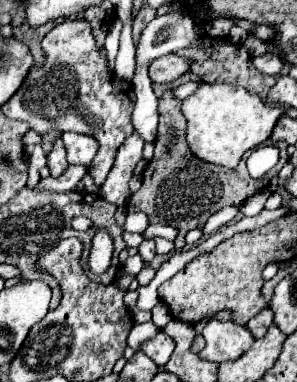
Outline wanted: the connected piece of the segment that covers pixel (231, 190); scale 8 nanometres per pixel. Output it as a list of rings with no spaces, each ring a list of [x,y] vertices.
[[[172,88],[164,90],[164,94],[160,96],[158,112],[166,114],[166,126],[168,126],[168,130],[174,128],[178,132],[178,142],[174,144],[172,152],[168,154],[166,152],[168,134],[160,136],[160,130],[158,130],[154,156],[142,174],[142,188],[130,196],[128,208],[146,212],[150,218],[150,224],[172,224],[184,236],[188,230],[202,228],[206,224],[206,220],[212,214],[216,214],[218,210],[222,210],[224,206],[240,206],[246,198],[260,192],[268,184],[268,180],[252,178],[248,174],[246,156],[232,170],[196,158],[190,152],[188,142],[186,142],[186,118],[180,108],[182,108],[182,100],[178,100],[174,96],[174,90]]]

